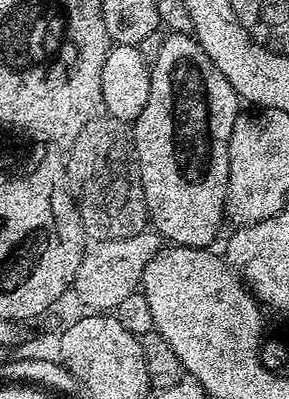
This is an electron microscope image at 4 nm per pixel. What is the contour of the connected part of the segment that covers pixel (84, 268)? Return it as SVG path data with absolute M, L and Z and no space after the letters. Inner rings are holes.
M145 229L142 234L136 234L130 238L123 240L107 240L106 242L98 242L90 245L86 249L83 260L79 264L79 272L75 276L71 290L77 298L86 307L89 312L113 312L116 311L117 305L123 301L126 296L138 293L139 283L143 272L147 268L147 264L158 254L163 248L163 239L160 234L152 229Z

